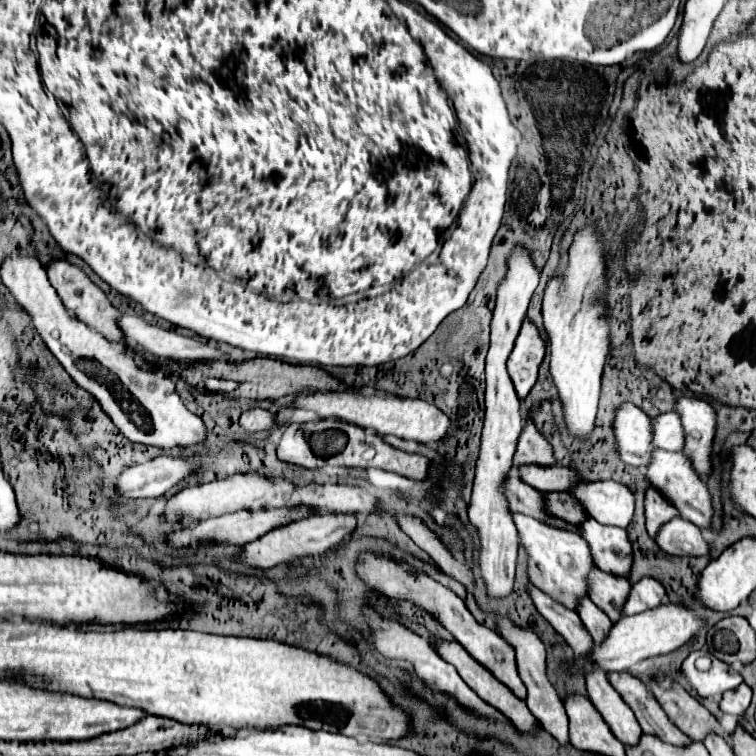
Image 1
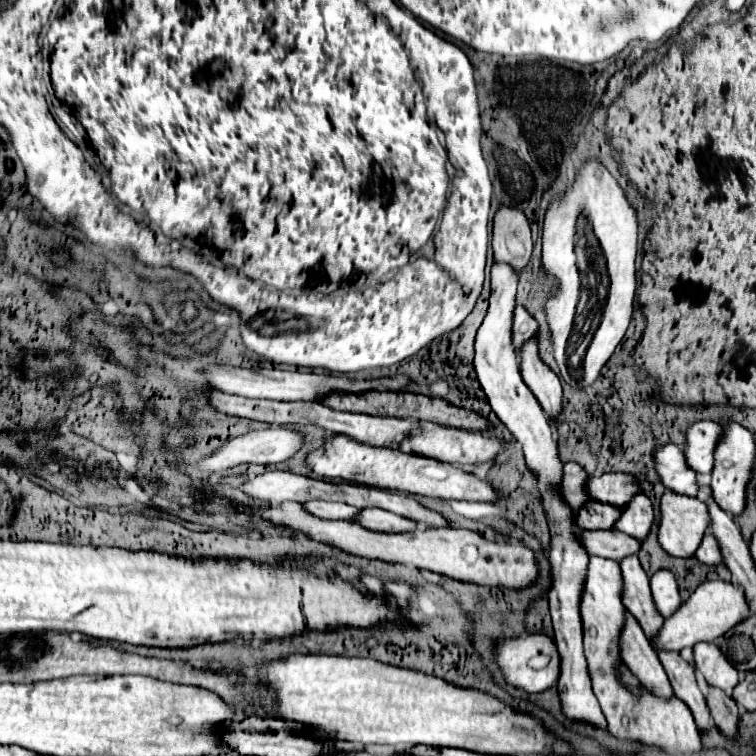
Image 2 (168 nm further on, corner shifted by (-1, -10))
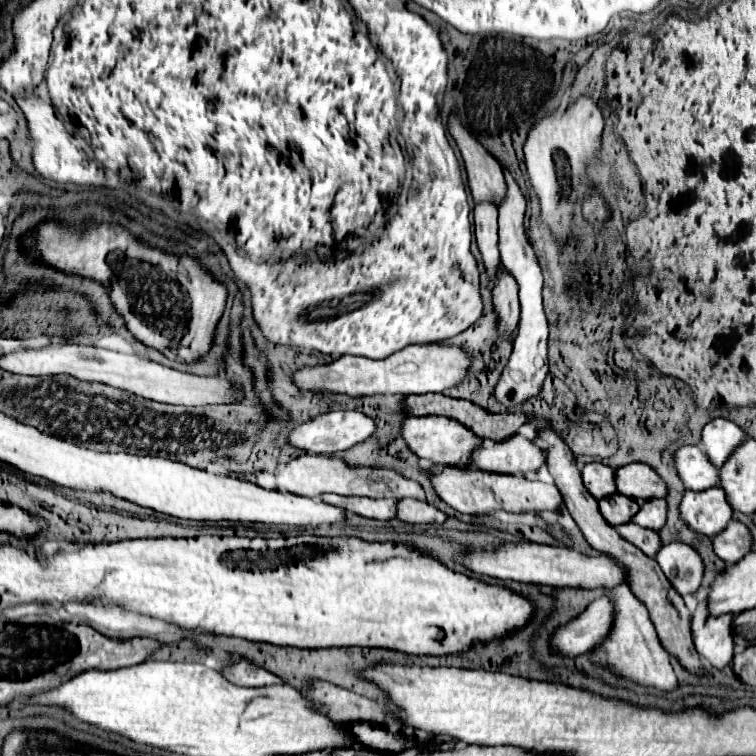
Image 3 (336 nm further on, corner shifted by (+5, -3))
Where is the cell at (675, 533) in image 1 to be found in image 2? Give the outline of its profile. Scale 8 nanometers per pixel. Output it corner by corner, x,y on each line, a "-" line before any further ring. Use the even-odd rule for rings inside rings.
709,531
703,535
701,545
699,545
699,549
695,551
693,557
703,565
717,565
717,563
723,561
723,557
719,555
719,547
715,543
715,537

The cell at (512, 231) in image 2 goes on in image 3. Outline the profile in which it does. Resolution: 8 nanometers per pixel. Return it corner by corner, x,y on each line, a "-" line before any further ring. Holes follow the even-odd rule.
451,112
447,120
447,132
457,144
461,160
467,170
469,190
475,202
491,200
499,204
505,194
505,180
497,160
477,142
477,138
463,126
459,112

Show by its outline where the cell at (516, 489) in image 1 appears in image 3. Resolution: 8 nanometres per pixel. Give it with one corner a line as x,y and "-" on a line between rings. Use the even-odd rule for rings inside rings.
627,522
627,524
619,526
619,532
621,532
621,536
625,540
629,540
631,544
635,544
649,558
655,558
657,550
661,548
661,538
659,538
657,530
649,530
649,528
637,526
633,522

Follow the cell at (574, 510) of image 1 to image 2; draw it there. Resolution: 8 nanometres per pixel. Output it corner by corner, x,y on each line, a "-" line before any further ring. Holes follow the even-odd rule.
587,501
577,513
575,523
579,529
611,529
615,519
619,519
619,509
599,503
599,501

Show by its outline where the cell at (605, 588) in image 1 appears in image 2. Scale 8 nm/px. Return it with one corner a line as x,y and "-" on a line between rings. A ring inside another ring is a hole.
629,611
625,613
625,625
619,635
619,649
621,659
627,663
631,673
643,683
645,689
649,689
653,695
661,699
675,697
659,657
655,655
655,651
651,651
651,645
647,643
647,637
639,627
639,621

